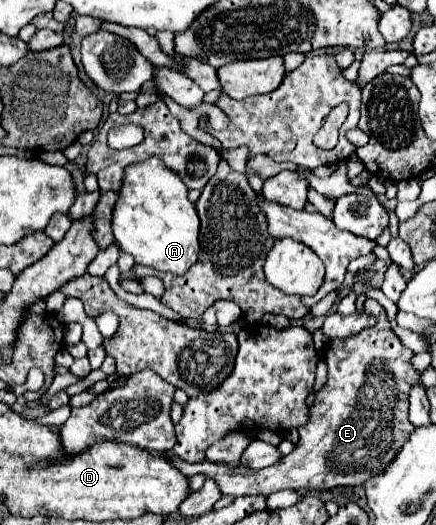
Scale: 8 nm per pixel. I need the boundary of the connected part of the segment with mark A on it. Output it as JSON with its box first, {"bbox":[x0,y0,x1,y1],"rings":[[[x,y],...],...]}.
{"bbox":[113,157,199,275],"rings":[[[157,157],[129,165],[125,171],[119,201],[113,211],[113,235],[121,251],[135,257],[135,263],[163,273],[181,275],[197,261],[199,217],[187,199],[187,189],[175,171],[169,171]]]}

